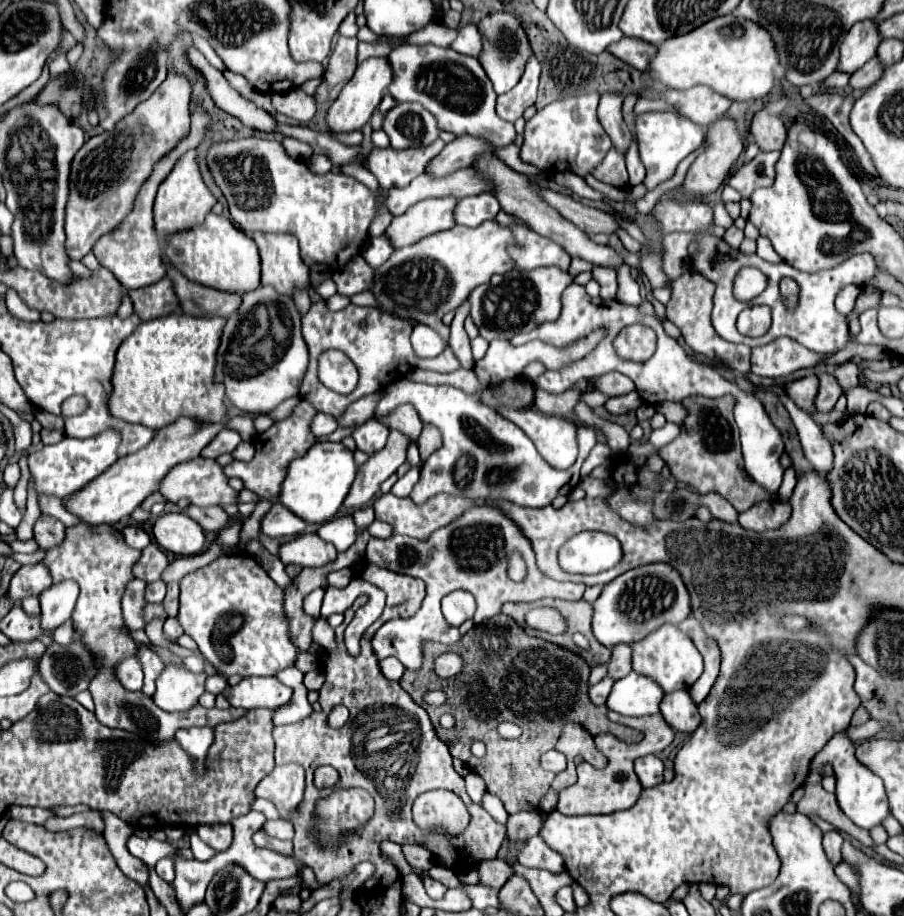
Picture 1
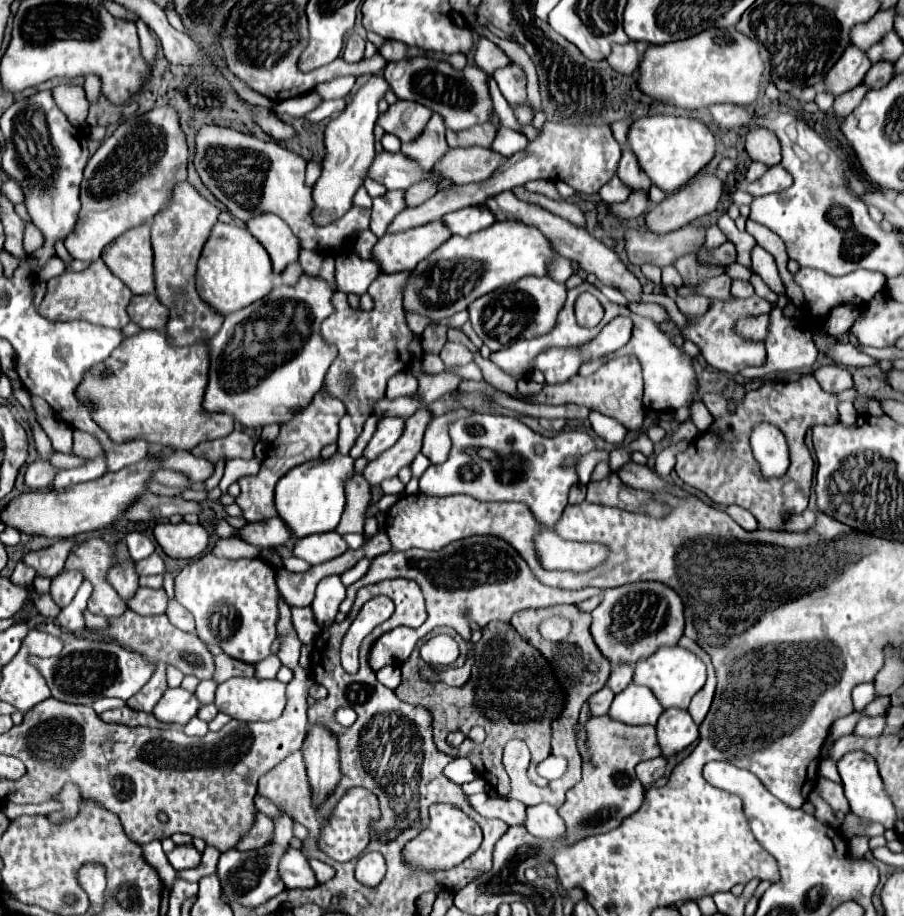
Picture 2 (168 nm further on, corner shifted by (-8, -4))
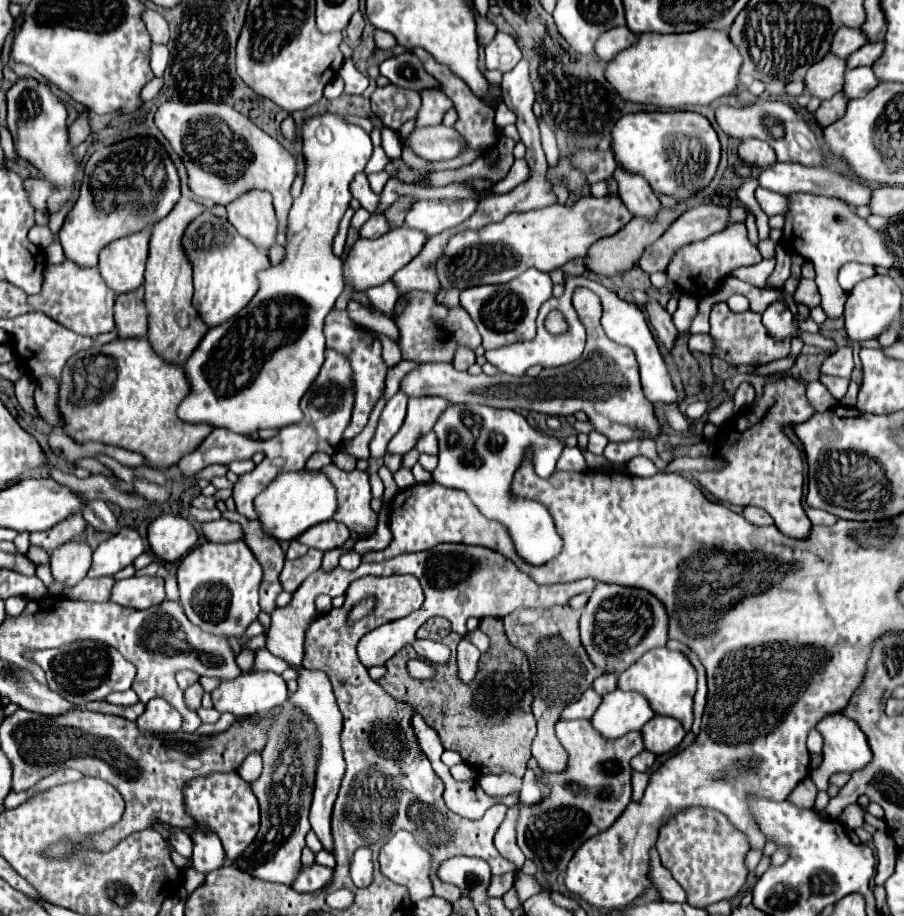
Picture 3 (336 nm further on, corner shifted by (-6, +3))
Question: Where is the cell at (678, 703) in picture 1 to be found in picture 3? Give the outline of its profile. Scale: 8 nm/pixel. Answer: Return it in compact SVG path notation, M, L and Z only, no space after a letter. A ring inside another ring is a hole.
M657 714L641 728L641 734L645 740L645 750L653 754L667 754L681 744L687 730L683 724L679 724L677 718Z

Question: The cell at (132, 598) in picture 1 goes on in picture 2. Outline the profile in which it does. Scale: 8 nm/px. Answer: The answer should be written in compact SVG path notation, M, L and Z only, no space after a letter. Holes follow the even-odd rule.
M117 559L117 563L113 563L113 567L109 569L109 583L119 593L119 597L125 601L133 597L135 591L139 589L137 579L139 575L135 573L135 563L131 559L129 563L121 563L121 559Z

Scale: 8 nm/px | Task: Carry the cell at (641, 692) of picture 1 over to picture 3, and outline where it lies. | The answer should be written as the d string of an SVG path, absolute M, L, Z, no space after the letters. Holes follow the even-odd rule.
M617 688L603 696L591 724L603 736L619 738L631 730L641 730L653 716L655 712L641 692L625 692Z

